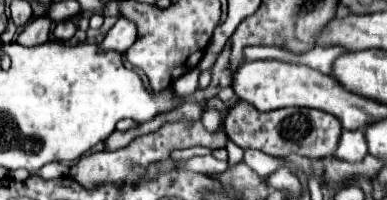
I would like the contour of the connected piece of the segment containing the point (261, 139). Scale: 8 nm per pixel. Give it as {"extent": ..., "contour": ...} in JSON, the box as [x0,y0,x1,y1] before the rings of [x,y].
{"extent":[224,101,342,159],"contour":[[[244,101],[236,103],[230,109],[224,127],[228,137],[242,149],[258,149],[272,157],[288,157],[296,153],[310,159],[330,157],[338,147],[336,141],[340,139],[342,133],[340,121],[326,111],[306,109],[306,107],[284,107],[284,109],[260,113],[258,109],[254,109],[250,103]]]}

